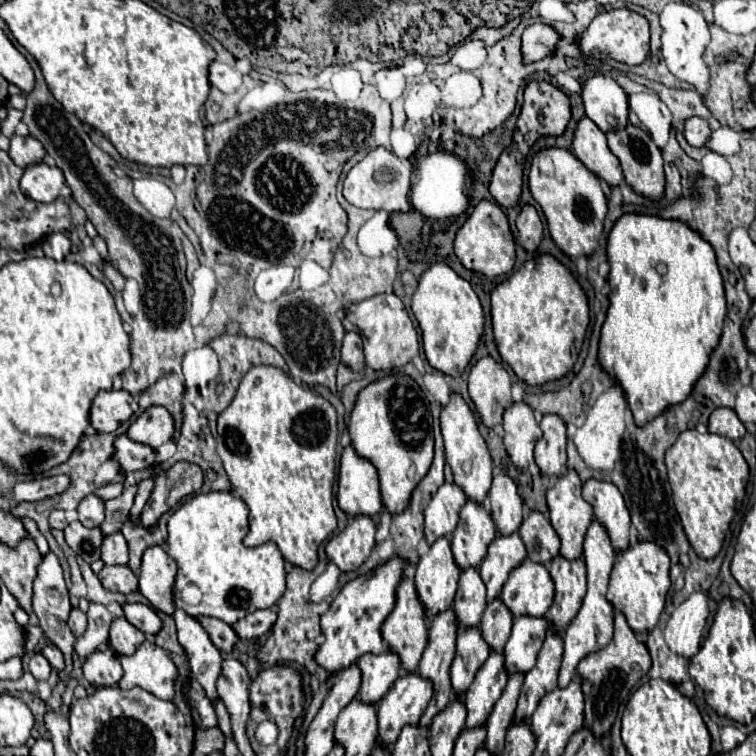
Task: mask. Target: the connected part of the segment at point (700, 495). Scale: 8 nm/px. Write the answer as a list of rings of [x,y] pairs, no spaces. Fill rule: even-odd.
[[[686,429],[666,451],[666,467],[674,507],[678,511],[690,545],[704,559],[716,557],[722,549],[724,535],[734,517],[736,503],[738,499],[744,499],[748,463],[728,437]]]

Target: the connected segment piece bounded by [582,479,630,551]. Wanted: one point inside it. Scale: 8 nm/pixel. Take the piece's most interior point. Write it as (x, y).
(609, 510)

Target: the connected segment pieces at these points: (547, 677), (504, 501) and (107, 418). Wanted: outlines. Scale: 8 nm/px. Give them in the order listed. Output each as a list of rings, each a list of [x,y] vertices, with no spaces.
[[[548,629],[546,641],[538,653],[538,663],[532,671],[526,673],[522,693],[518,699],[514,723],[528,721],[536,711],[540,699],[556,689],[556,673],[560,671],[560,657],[562,657],[562,637]]]
[[[498,473],[492,481],[492,489],[488,497],[490,497],[490,517],[496,525],[498,535],[510,535],[518,531],[524,513],[522,513],[522,499],[518,495],[516,483],[508,475]]]
[[[100,391],[90,407],[90,425],[98,433],[116,431],[138,409],[138,403],[128,391]]]

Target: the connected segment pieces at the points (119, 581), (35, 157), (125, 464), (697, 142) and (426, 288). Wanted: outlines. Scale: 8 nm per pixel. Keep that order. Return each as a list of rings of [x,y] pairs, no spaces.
[[[116,565],[116,567],[104,567],[98,573],[98,579],[108,591],[118,591],[118,593],[132,593],[138,589],[138,579],[136,575],[126,567],[126,565]]]
[[[14,135],[10,139],[10,149],[8,149],[8,155],[10,159],[18,165],[18,167],[28,167],[28,165],[34,165],[36,161],[42,161],[44,157],[44,147],[38,139],[34,139],[32,135],[26,135],[26,137],[20,137],[20,135]]]
[[[120,435],[114,439],[114,453],[112,459],[118,463],[118,467],[124,473],[134,473],[134,471],[144,471],[154,465],[156,453],[154,449],[148,449],[148,445],[136,443],[128,439],[126,435]]]
[[[690,117],[686,121],[686,127],[684,127],[684,137],[688,141],[688,145],[692,147],[704,147],[708,137],[710,137],[710,127],[704,119],[700,117]]]
[[[434,263],[420,277],[412,299],[412,313],[422,329],[422,347],[430,367],[450,377],[462,375],[484,331],[482,305],[470,283],[456,275],[446,263]]]

